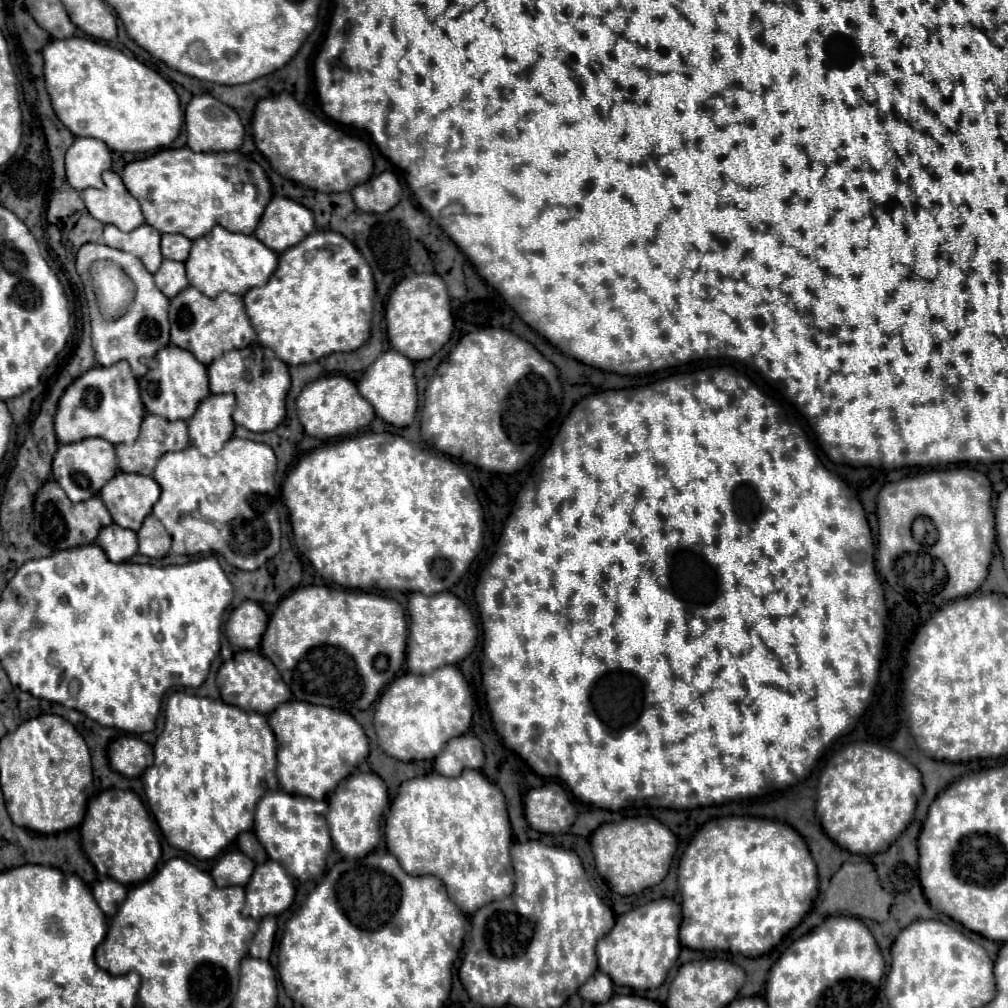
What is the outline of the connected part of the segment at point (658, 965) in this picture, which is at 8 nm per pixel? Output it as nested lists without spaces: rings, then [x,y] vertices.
[[[670,898],[654,900],[618,916],[616,926],[596,946],[600,972],[608,974],[618,986],[628,986],[634,990],[658,988],[680,954],[680,922],[680,906]]]

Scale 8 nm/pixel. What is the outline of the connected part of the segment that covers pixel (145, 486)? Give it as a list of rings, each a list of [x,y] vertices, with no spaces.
[[[118,472],[100,490],[100,498],[114,524],[138,532],[144,518],[160,498],[160,486],[150,476]]]

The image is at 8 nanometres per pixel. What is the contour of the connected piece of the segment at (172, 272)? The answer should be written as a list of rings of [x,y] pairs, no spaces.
[[[164,260],[160,270],[154,274],[154,282],[160,288],[160,292],[168,298],[174,298],[180,290],[184,290],[188,286],[188,278],[186,278],[186,270],[182,262],[172,262],[172,260]]]

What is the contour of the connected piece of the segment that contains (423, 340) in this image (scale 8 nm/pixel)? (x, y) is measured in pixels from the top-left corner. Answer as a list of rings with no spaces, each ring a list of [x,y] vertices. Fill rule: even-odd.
[[[416,274],[396,284],[386,304],[386,326],[390,346],[396,352],[404,354],[412,362],[428,360],[434,356],[450,340],[454,330],[450,298],[442,278],[436,274]]]

